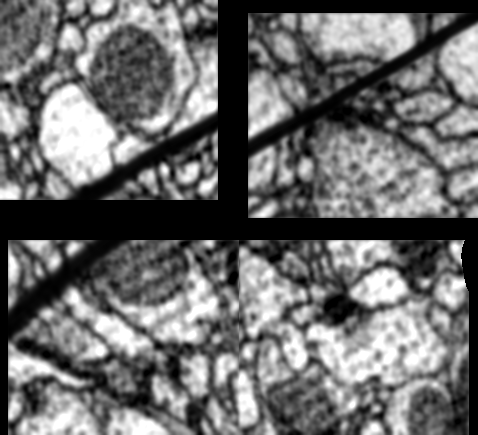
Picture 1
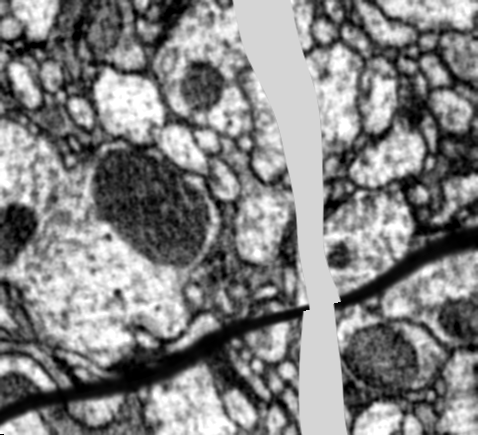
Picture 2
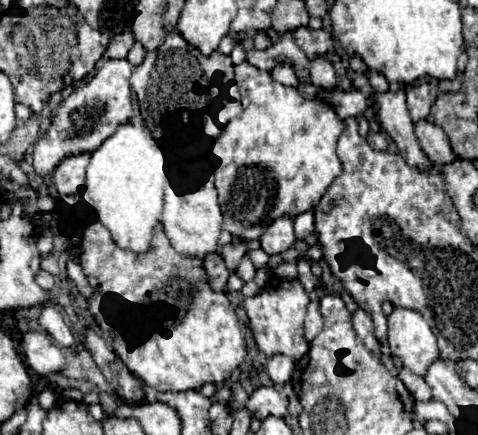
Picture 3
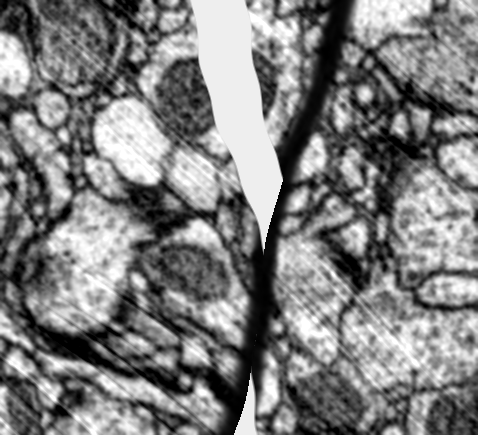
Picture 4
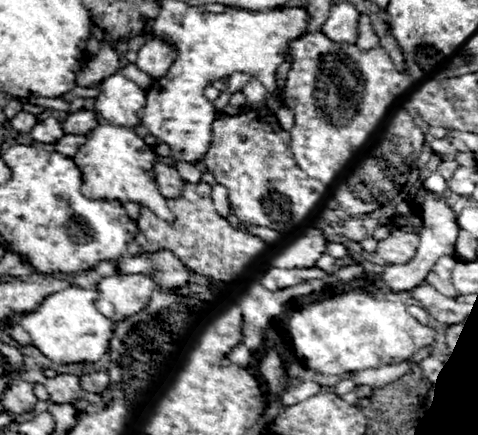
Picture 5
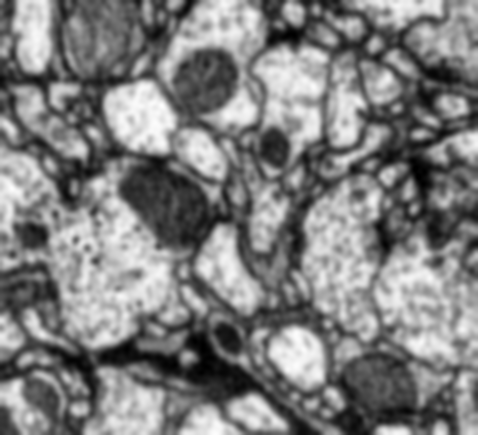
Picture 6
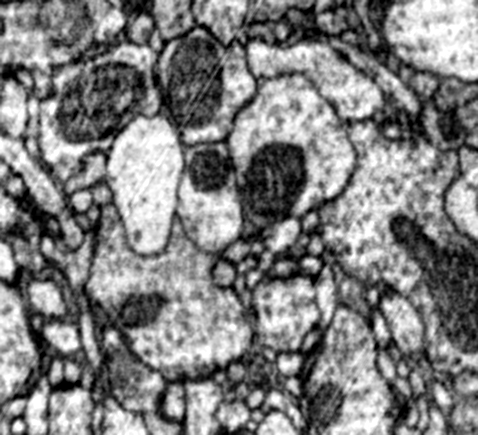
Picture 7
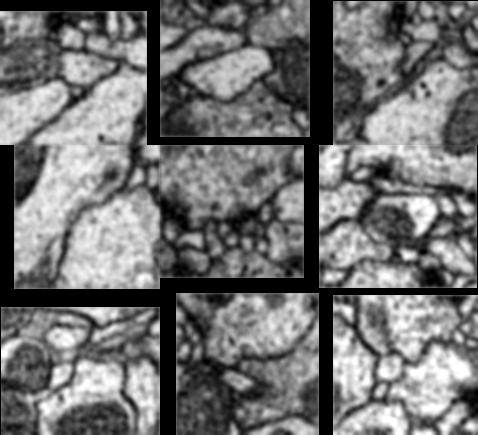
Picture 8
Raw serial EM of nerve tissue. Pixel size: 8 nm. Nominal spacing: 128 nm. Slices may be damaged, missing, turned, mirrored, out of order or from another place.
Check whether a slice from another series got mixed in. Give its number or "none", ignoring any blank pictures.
8

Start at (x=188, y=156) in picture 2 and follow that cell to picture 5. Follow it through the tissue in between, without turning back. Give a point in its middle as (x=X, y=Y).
(x=120, y=296)

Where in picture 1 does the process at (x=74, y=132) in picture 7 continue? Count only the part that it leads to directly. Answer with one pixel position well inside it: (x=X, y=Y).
(x=72, y=40)

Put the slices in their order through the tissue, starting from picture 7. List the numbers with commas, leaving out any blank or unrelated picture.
7, 3, 1, 4, 6, 2, 5

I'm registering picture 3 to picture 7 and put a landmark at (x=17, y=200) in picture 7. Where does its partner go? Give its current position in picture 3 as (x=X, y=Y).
(x=3, y=226)

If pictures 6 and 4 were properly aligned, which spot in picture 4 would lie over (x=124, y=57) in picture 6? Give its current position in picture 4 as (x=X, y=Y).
(x=109, y=68)

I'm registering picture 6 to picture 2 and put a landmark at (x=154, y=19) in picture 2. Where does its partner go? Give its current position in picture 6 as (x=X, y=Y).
(x=161, y=23)

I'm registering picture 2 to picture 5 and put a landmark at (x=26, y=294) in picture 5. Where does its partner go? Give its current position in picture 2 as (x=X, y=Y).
(x=134, y=55)

